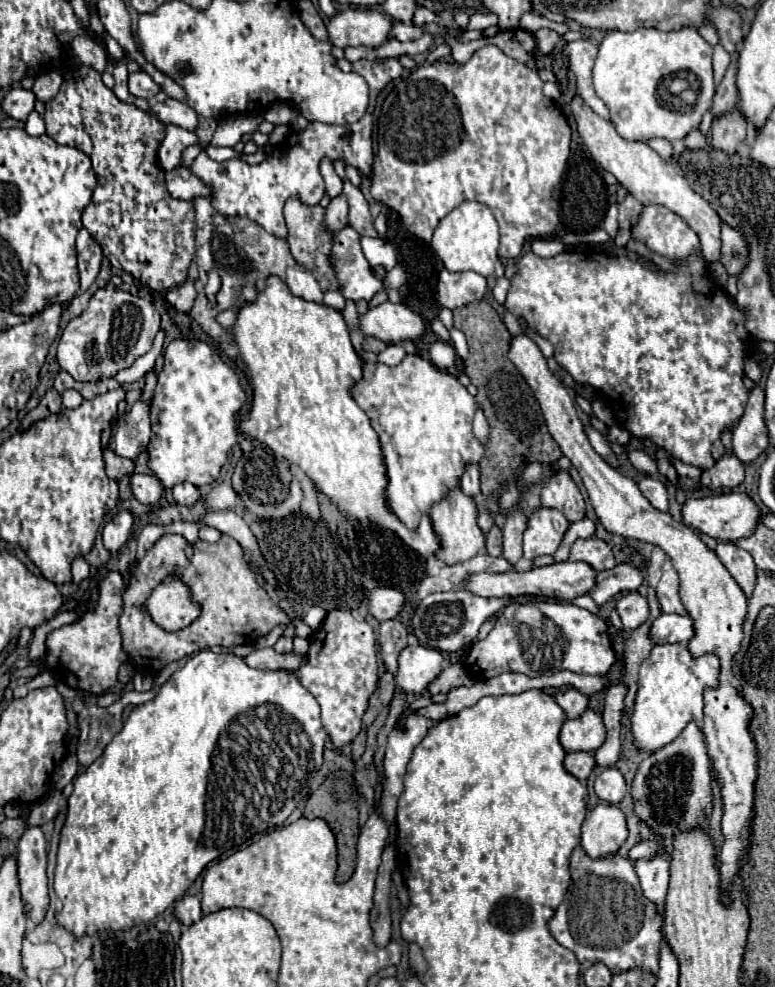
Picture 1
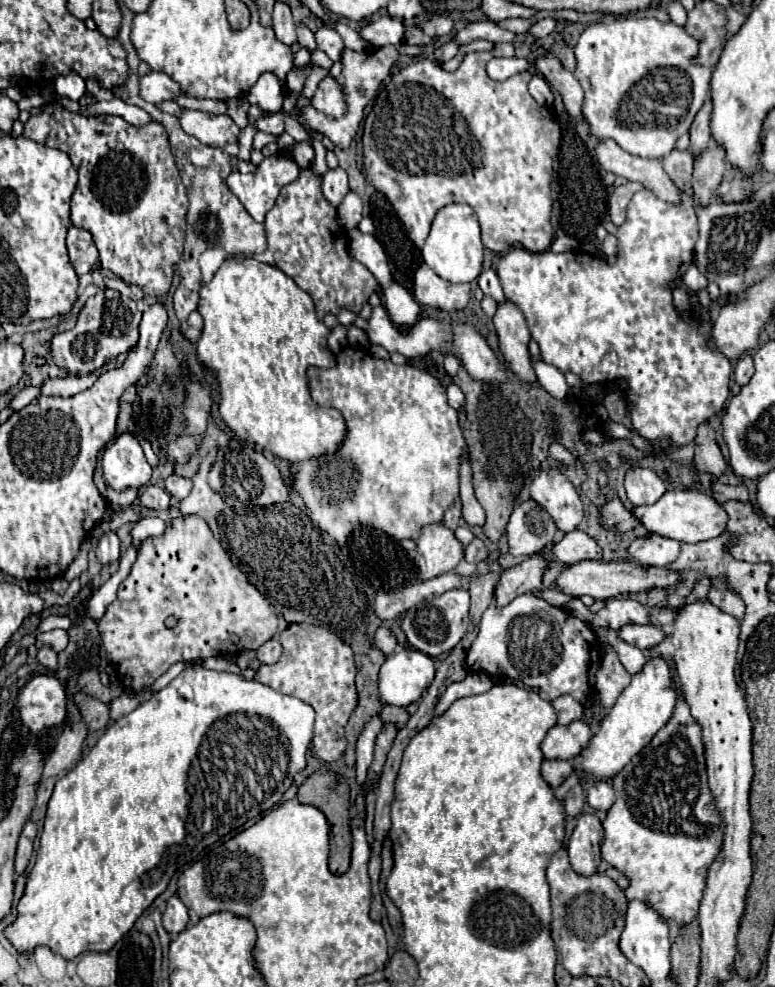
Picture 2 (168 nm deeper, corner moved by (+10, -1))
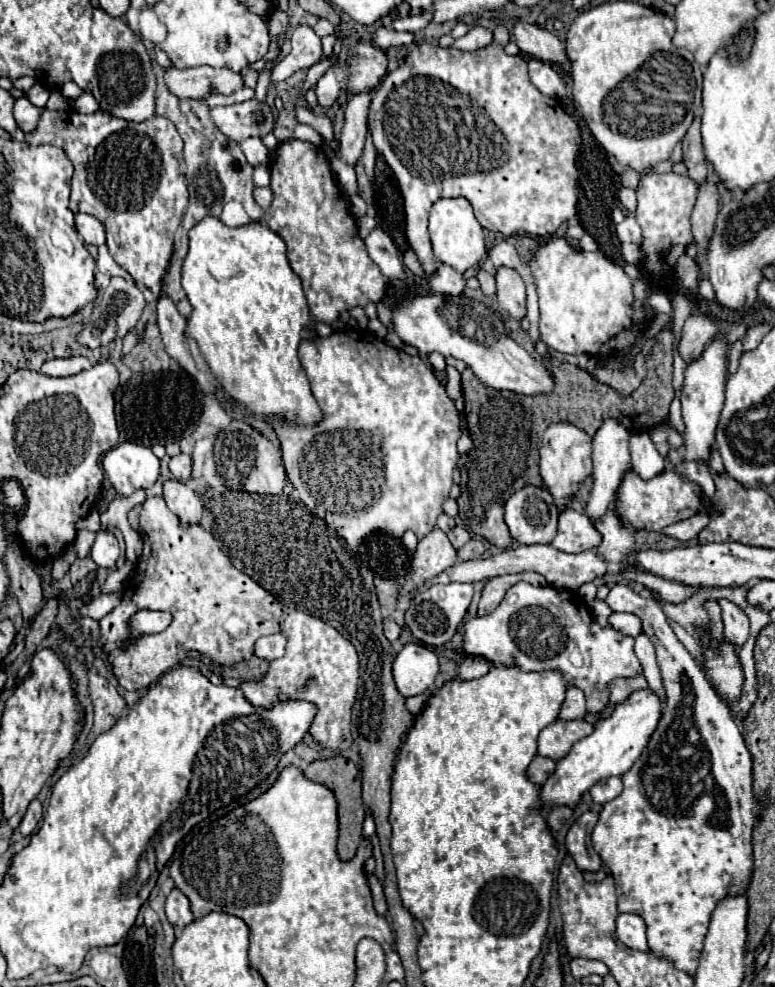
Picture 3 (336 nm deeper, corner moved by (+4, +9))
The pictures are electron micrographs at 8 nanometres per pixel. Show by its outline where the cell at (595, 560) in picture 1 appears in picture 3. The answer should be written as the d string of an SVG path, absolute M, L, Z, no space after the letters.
M565 508L559 514L559 528L557 528L557 536L553 538L551 546L561 550L561 552L585 552L591 548L597 548L601 542L601 534L595 530L593 522L573 510L573 508Z

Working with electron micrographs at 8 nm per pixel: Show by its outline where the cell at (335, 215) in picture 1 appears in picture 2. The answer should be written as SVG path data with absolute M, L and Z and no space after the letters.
M337 168L337 170L329 170L323 180L321 180L321 192L325 196L325 200L337 208L341 204L341 200L347 196L349 192L349 184L347 184L347 174L345 170Z

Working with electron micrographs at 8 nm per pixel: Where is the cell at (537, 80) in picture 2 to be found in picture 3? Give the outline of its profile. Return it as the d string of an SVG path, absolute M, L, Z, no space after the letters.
M531 58L529 60L529 76L531 76L531 82L545 96L553 96L553 98L567 96L567 88L565 88L565 82L563 82L561 74L549 62Z

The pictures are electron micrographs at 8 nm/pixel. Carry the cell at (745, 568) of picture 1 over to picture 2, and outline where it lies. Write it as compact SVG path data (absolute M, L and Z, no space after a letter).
M715 578L711 584L711 592L709 592L709 600L713 604L717 604L717 608L721 608L723 612L729 612L731 616L735 616L737 620L743 618L745 614L745 604L741 600L739 594L735 594L729 586L725 578Z

